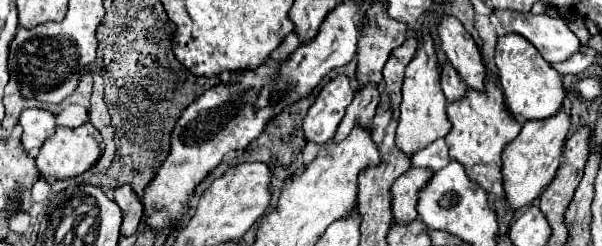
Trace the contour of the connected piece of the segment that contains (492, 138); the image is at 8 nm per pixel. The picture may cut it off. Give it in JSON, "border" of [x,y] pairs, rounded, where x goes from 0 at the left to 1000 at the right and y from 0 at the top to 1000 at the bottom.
{"border":[[[807,276],[807,333],[804,366],[774,358],[774,390],[748,415],[741,431],[741,463],[751,496],[751,528],[741,545],[741,585],[748,602],[748,642],[764,659],[774,683],[781,732],[787,732],[807,780],[817,780],[824,805],[837,813],[834,764],[834,602],[850,577],[860,537],[864,504],[837,447],[837,398],[827,358],[827,309],[814,276]]]}

